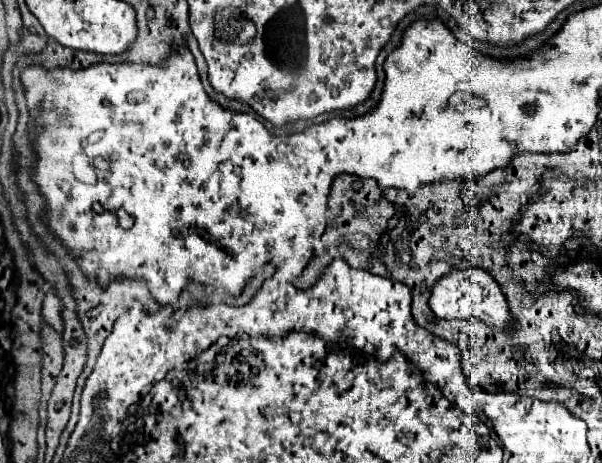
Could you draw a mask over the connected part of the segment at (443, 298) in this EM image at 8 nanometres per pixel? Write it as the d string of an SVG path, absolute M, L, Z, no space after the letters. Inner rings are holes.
M475 266L443 276L433 286L429 306L431 306L431 310L435 312L437 318L445 318L445 320L477 318L477 320L485 322L489 328L495 328L495 330L511 330L513 322L515 322L515 318L509 310L507 298L503 294L503 290L499 288L499 284L495 282L495 278L491 274L487 274L485 270L475 268Z

